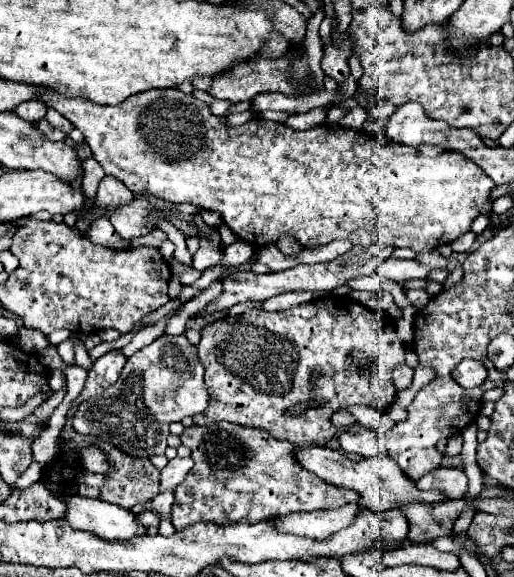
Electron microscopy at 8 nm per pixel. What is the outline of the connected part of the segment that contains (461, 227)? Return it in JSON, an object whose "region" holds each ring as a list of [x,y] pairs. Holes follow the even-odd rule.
{"region":[[[47,89],[41,95],[41,101],[47,107],[53,107],[55,111],[59,111],[63,117],[67,117],[85,135],[85,143],[91,147],[93,157],[103,167],[105,175],[111,175],[111,177],[119,179],[133,193],[149,193],[149,195],[153,195],[157,199],[163,199],[163,201],[175,203],[175,205],[193,203],[193,205],[199,205],[201,209],[217,211],[221,215],[221,219],[229,225],[229,229],[249,245],[263,247],[263,245],[275,243],[283,235],[289,235],[289,237],[295,237],[299,241],[299,245],[309,247],[309,249],[325,245],[325,243],[335,241],[335,239],[347,239],[347,241],[351,241],[353,245],[359,245],[359,247],[369,247],[375,241],[385,241],[385,243],[389,243],[393,247],[407,247],[407,249],[413,249],[413,251],[419,253],[419,251],[431,251],[431,249],[435,249],[439,245],[455,241],[459,235],[469,231],[475,217],[479,217],[483,213],[491,213],[491,205],[493,205],[491,191],[495,189],[495,183],[489,177],[485,177],[485,171],[479,165],[475,165],[473,161],[469,161],[467,157],[463,157],[457,151],[439,153],[437,157],[427,159],[427,157],[419,157],[413,149],[407,149],[407,147],[393,143],[393,141],[389,141],[386,145],[381,145],[367,131],[357,133],[355,129],[347,129],[347,127],[339,127],[339,125],[331,125],[331,123],[317,125],[317,127],[307,129],[307,131],[293,131],[291,127],[287,127],[283,123],[265,121],[265,119],[251,119],[241,127],[229,127],[229,125],[225,125],[221,121],[221,117],[215,117],[215,115],[209,113],[207,103],[195,99],[193,95],[185,95],[185,93],[177,91],[177,89],[143,91],[143,93],[137,93],[137,95],[131,95],[129,99],[125,99],[119,105],[113,105],[113,107],[111,105],[97,105],[97,103],[93,103],[89,99],[81,99],[81,97],[75,97],[75,99],[57,97],[57,93],[53,93],[51,89]],[[377,223],[381,223],[383,227],[379,229]]]}

